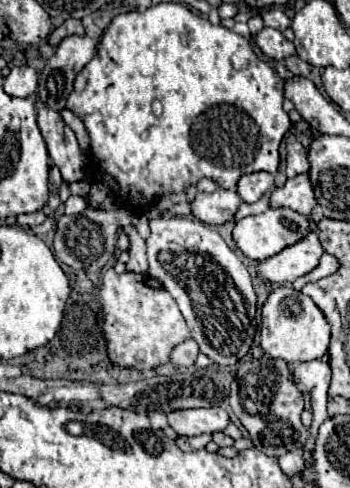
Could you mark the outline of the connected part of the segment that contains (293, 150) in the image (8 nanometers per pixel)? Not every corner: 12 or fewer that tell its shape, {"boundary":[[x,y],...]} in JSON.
{"boundary":[[287,141],[287,177],[309,171],[307,149]]}

